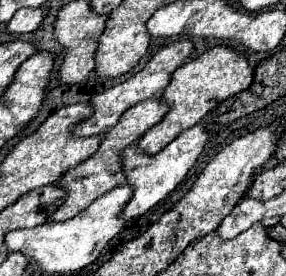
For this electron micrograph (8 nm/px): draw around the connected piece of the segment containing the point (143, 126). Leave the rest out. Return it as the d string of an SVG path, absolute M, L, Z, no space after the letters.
M151 98L151 100L145 100L141 104L135 104L131 106L129 110L125 110L121 114L121 118L117 120L115 126L107 128L103 138L101 138L101 144L97 148L97 152L87 158L85 162L81 162L79 166L73 166L71 170L67 170L59 180L57 180L57 186L61 190L65 190L65 198L61 202L61 206L57 206L57 210L53 210L49 214L49 222L59 222L59 220L67 220L75 214L79 214L85 206L89 206L89 202L93 202L93 198L99 198L101 194L105 194L105 190L111 190L119 184L123 184L125 176L123 176L123 170L121 170L121 160L119 160L119 154L125 146L133 144L149 126L157 124L167 112L167 106L157 100L157 98Z

